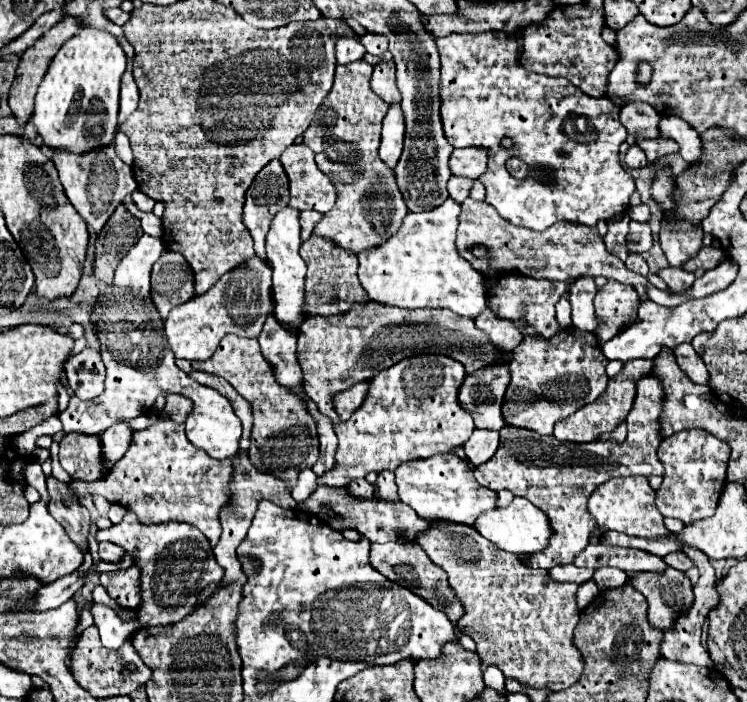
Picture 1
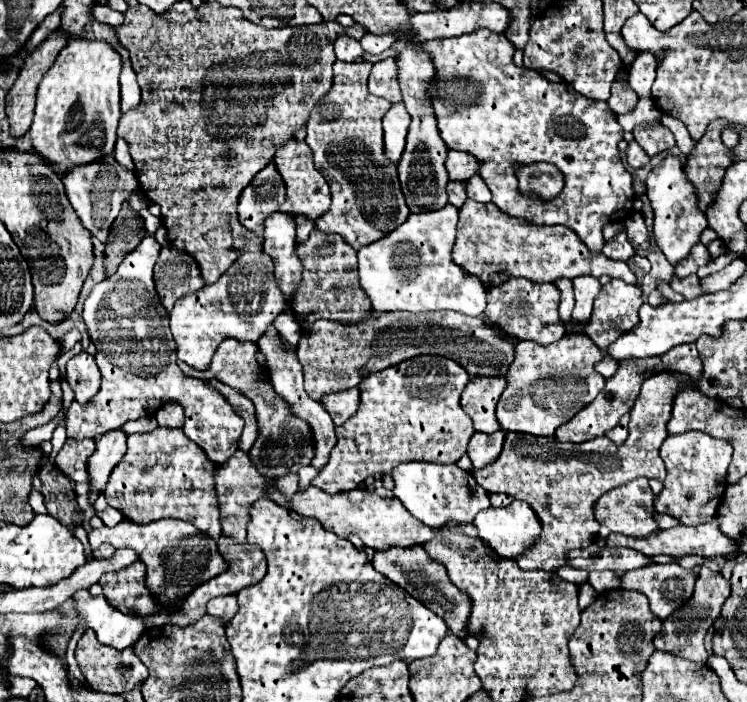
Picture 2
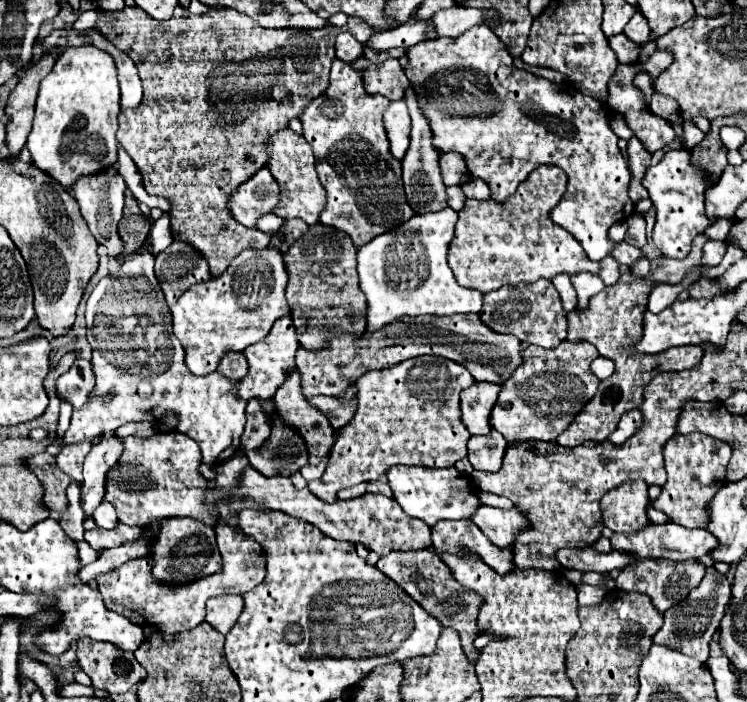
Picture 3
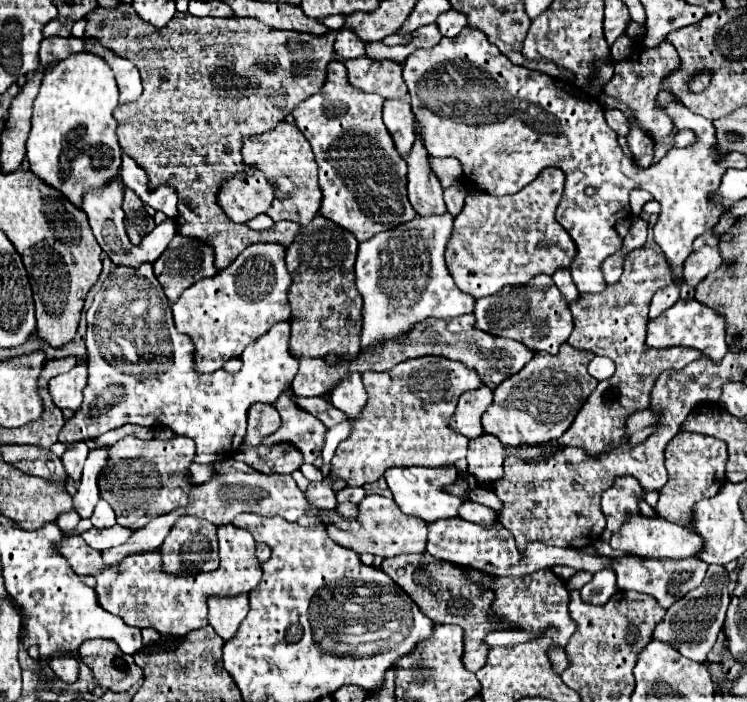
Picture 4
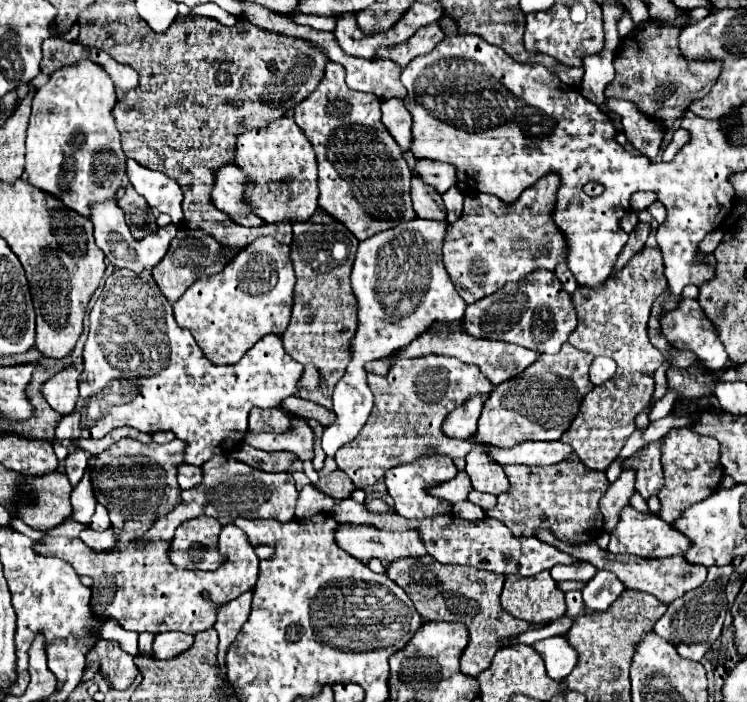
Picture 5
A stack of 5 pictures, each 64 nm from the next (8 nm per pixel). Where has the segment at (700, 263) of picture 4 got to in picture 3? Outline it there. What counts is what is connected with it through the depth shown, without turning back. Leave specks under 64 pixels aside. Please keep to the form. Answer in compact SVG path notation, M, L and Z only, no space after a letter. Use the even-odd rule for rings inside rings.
M708 240L704 244L704 258L702 258L702 264L706 266L718 266L724 252L726 252L726 242L716 242L716 240ZM696 268L696 272L690 272L686 276L686 280L682 280L680 284L670 285L661 283L652 289L648 300L648 310L654 314L660 313L664 308L670 306L678 297L678 294L688 288L690 282L700 278L700 268Z

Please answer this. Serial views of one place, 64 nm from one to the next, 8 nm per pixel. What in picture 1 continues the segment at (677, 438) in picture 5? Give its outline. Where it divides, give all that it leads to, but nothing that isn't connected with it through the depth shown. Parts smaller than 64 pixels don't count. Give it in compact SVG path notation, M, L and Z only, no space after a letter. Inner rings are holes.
M682 430L660 442L658 458L664 466L664 482L656 492L656 506L662 516L678 518L684 524L712 516L726 484L726 464L730 458L728 444L706 430Z

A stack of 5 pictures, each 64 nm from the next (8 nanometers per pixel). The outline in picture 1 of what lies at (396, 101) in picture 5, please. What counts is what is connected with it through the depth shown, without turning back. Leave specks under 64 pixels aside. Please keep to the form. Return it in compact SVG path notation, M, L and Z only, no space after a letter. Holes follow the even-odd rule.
M392 104L386 118L384 118L384 128L382 128L382 142L380 142L380 158L388 164L388 168L394 168L400 152L402 152L402 140L404 140L404 118L400 104Z

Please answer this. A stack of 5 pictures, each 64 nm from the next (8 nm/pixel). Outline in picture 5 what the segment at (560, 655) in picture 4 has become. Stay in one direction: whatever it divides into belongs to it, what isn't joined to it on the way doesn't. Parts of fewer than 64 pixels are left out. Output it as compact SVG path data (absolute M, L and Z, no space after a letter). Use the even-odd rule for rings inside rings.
M554 636L554 638L546 638L534 644L534 648L540 652L540 656L546 662L546 672L548 676L552 676L554 680L562 680L564 676L568 676L572 672L572 668L576 666L576 652L574 648L568 644L566 636Z

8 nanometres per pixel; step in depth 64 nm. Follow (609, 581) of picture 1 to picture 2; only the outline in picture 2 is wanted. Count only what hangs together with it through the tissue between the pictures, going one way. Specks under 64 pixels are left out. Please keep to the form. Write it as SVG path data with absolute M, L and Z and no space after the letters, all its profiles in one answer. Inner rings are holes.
M612 570L606 572L592 572L588 578L588 584L596 590L596 592L604 592L604 590L612 590L620 586L620 576Z

